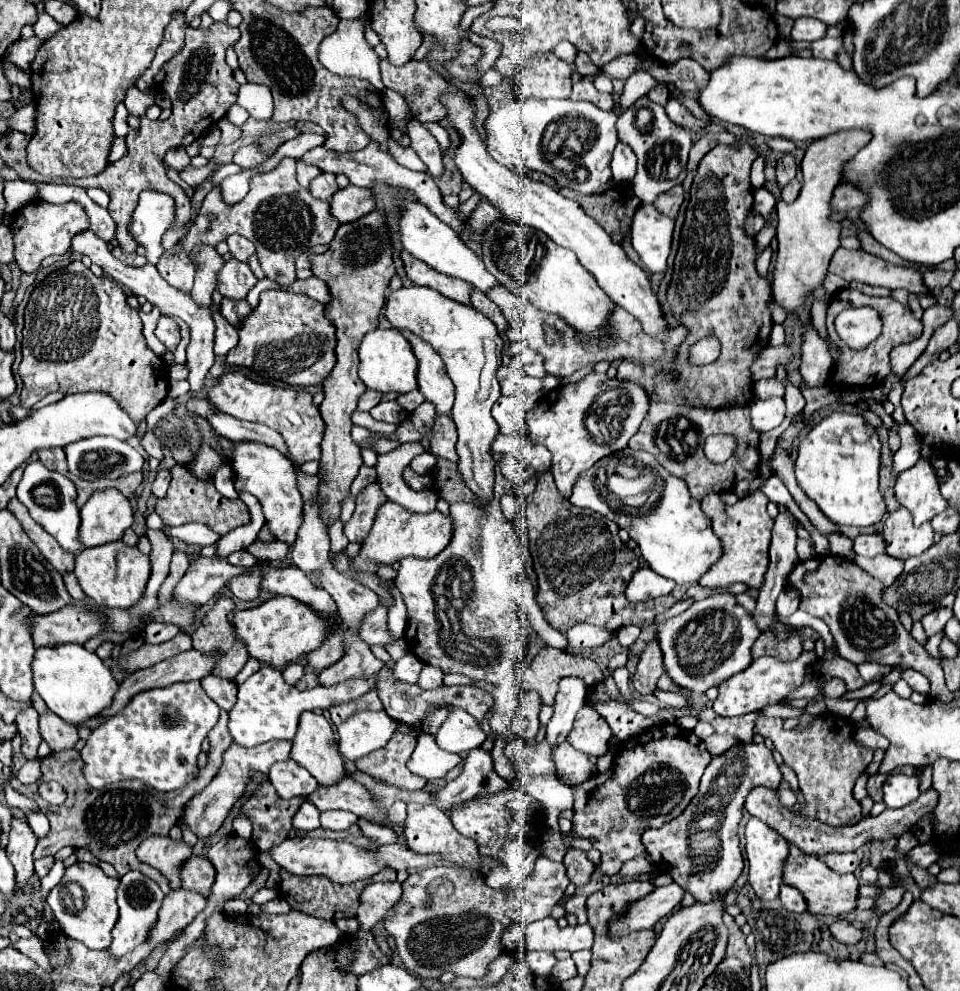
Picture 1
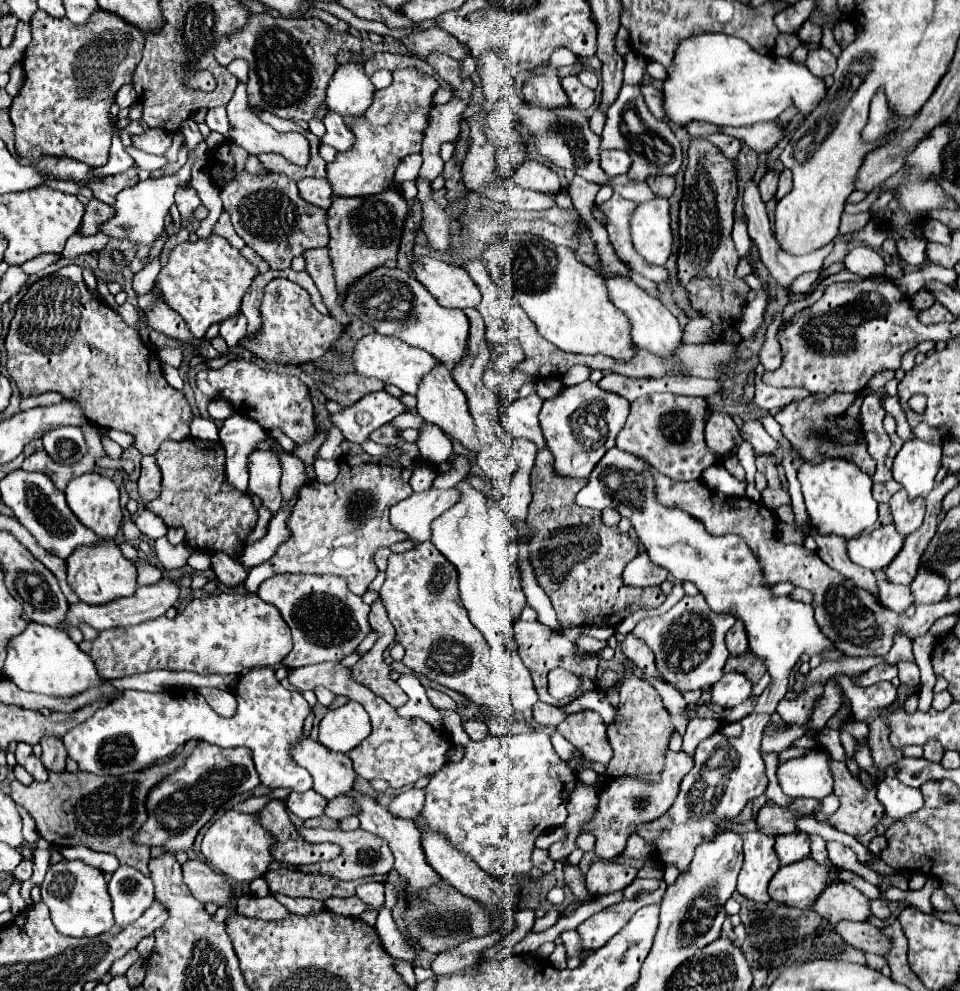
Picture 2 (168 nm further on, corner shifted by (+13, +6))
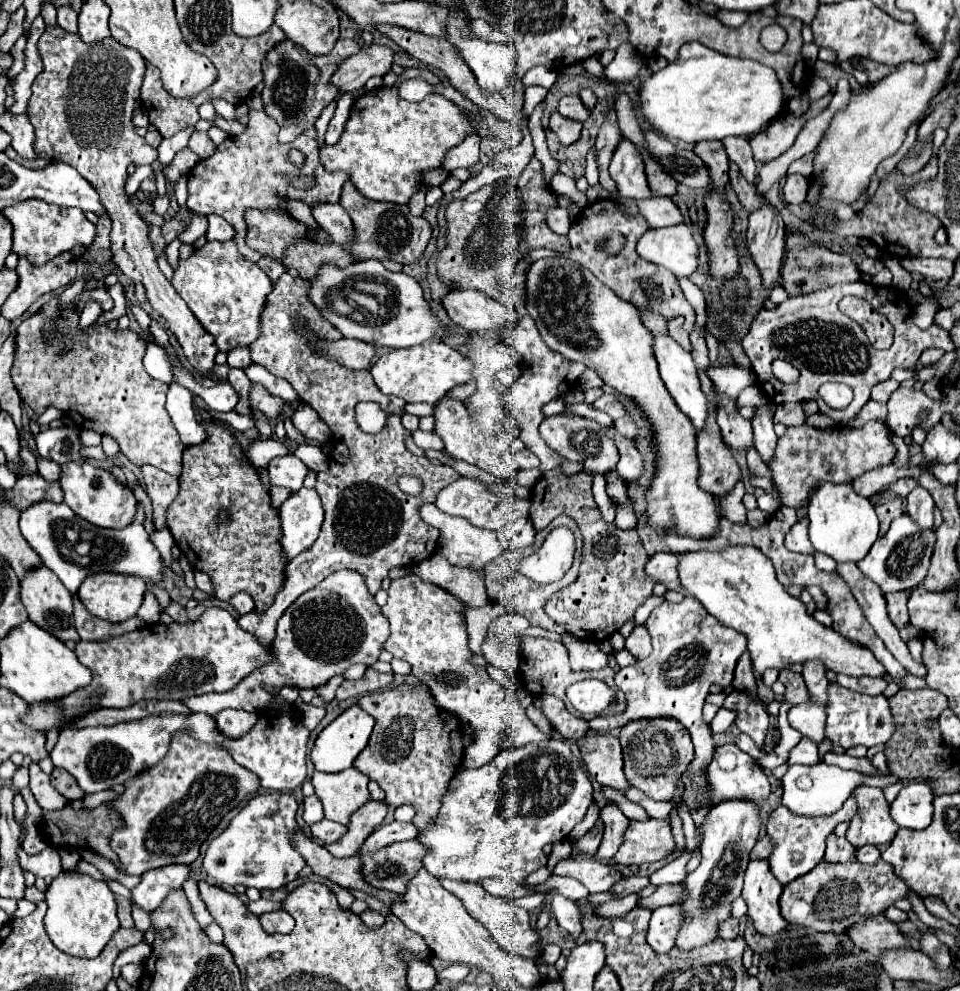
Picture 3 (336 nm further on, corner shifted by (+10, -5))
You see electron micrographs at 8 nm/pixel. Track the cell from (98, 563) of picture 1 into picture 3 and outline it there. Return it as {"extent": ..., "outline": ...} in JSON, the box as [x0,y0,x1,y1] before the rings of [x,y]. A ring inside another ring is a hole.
{"extent":[77,572,145,622],"outline":[[[103,572],[87,576],[77,596],[93,616],[109,622],[123,622],[137,614],[145,590],[143,578]]]}

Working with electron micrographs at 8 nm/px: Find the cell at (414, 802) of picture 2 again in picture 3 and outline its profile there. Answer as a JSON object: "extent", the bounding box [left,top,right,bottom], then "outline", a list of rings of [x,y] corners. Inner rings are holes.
{"extent":[361,820,417,852],"outline":[[[393,820],[389,824],[383,824],[379,826],[361,846],[363,852],[373,852],[377,848],[383,848],[383,846],[389,846],[393,842],[401,842],[401,840],[411,840],[417,836],[417,828],[413,822],[399,822],[399,820]]]}

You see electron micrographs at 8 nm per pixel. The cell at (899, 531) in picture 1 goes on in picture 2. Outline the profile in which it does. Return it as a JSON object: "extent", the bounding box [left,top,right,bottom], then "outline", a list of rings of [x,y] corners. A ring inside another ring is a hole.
{"extent":[890,489,926,535],"outline":[[[902,489],[902,491],[898,491],[898,493],[892,495],[890,507],[892,507],[892,515],[894,515],[896,529],[898,529],[902,535],[910,535],[910,533],[916,531],[916,529],[922,525],[922,521],[924,521],[924,511],[926,511],[924,497],[910,499],[908,493]]]}

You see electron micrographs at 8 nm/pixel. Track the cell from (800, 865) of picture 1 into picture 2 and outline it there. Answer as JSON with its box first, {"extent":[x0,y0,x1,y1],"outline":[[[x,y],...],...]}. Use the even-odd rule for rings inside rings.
{"extent":[812,883,870,925],"outline":[[[850,883],[828,887],[812,909],[834,925],[840,921],[868,921],[870,917],[870,901]]]}

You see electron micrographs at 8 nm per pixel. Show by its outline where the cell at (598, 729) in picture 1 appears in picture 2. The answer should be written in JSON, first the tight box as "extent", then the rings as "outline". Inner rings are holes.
{"extent":[558,711,612,763],"outline":[[[578,711],[568,715],[566,721],[558,725],[558,731],[578,749],[584,753],[588,761],[596,763],[610,763],[612,747],[606,737],[606,723],[594,711]]]}

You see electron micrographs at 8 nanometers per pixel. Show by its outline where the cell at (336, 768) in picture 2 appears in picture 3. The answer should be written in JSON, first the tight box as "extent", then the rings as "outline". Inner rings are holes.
{"extent":[311,768,369,824],"outline":[[[347,768],[335,774],[313,772],[311,784],[323,804],[325,818],[347,824],[349,816],[369,800],[369,778],[357,768]]]}

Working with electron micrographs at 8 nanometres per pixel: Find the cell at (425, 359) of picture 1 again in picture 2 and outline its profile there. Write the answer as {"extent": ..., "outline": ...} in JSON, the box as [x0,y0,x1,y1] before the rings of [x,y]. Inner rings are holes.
{"extent":[416,365,480,453],"outline":[[[440,365],[436,367],[436,371],[428,373],[420,387],[418,387],[418,393],[416,393],[416,399],[418,399],[418,413],[424,417],[424,421],[428,423],[434,423],[438,425],[448,437],[460,441],[468,451],[472,453],[480,453],[480,441],[476,437],[476,431],[474,431],[474,421],[470,417],[470,411],[466,407],[466,399],[464,399],[464,393],[456,387],[450,371]]]}

